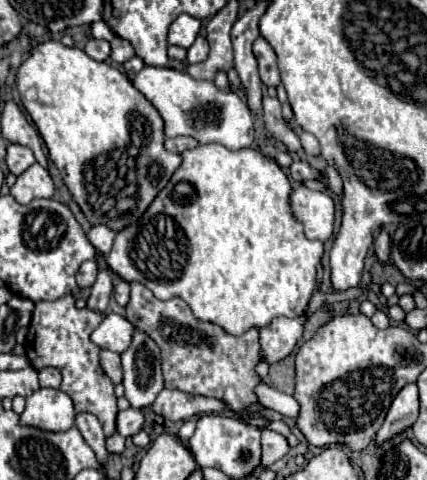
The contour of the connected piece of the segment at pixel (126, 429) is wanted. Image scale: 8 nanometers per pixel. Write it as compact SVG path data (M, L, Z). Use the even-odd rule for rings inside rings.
M127 408L127 410L119 410L117 414L117 432L121 436L135 436L143 426L143 414L137 408Z

